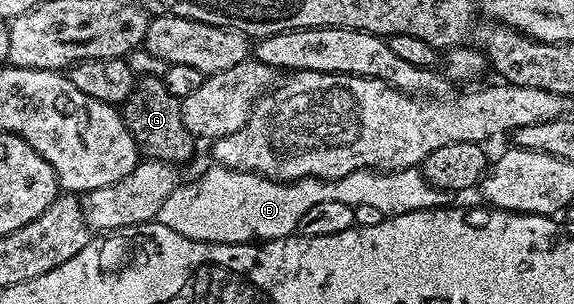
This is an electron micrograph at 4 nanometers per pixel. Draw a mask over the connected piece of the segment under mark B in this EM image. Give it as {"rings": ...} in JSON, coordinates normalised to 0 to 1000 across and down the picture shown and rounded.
{"rings":[[[368,543],[341,602],[314,599],[307,609],[301,635],[287,648],[287,674],[280,674],[274,727],[352,799],[436,799],[495,786],[498,773],[516,770],[524,714],[559,661],[598,661],[610,681],[645,674],[664,688],[672,714],[775,681],[787,655],[787,632],[758,618],[735,559],[721,549],[672,569],[634,556],[582,595],[516,589],[512,602],[490,602],[441,563],[402,563],[397,549]]]}

